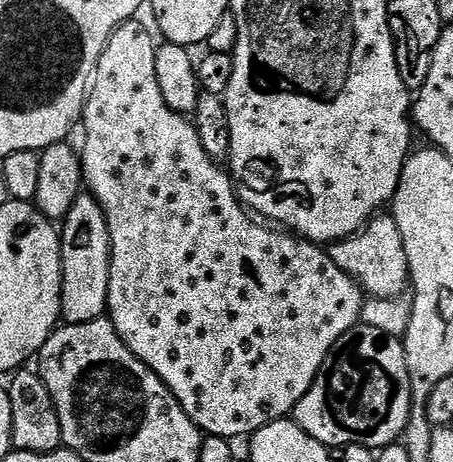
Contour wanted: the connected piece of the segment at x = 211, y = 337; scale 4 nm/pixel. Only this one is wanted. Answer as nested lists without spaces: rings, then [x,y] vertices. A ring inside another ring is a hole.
[[[139,20],[125,21],[112,32],[108,46],[102,51],[96,64],[96,75],[88,90],[88,101],[84,105],[82,130],[86,135],[86,147],[79,150],[80,166],[84,172],[83,184],[87,192],[102,207],[110,231],[110,287],[108,288],[107,316],[114,323],[122,343],[130,347],[132,354],[146,367],[150,367],[166,383],[166,387],[178,399],[182,411],[199,427],[200,432],[209,437],[251,438],[266,423],[283,421],[295,410],[296,404],[304,398],[306,391],[314,383],[326,355],[360,321],[366,294],[359,283],[338,263],[334,263],[331,252],[324,253],[319,244],[306,241],[291,232],[277,231],[261,223],[236,196],[236,185],[227,172],[202,147],[195,124],[185,114],[176,113],[166,107],[162,91],[158,87],[158,71],[154,71],[157,42],[139,25]]]

